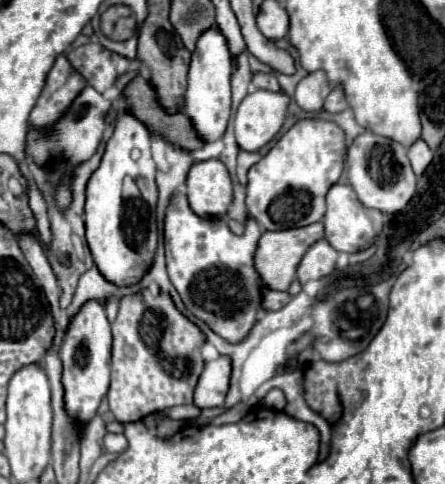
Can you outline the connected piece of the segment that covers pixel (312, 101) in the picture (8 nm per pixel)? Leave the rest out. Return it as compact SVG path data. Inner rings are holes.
M317 70L317 72L311 72L307 74L299 86L297 86L297 92L295 92L295 102L303 108L303 110L321 110L323 108L323 102L325 98L329 96L331 92L331 84L325 76L323 70Z

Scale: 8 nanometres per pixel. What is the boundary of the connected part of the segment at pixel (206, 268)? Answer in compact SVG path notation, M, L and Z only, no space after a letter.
M173 196L165 214L165 256L169 278L179 292L185 308L199 320L203 320L215 334L223 340L237 344L241 342L251 328L255 326L257 312L261 310L263 284L259 272L255 270L255 250L261 238L261 228L255 220L249 220L249 232L245 236L235 236L225 220L203 220L191 208L185 196Z

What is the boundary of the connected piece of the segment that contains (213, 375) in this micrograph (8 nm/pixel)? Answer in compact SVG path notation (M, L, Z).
M219 356L217 360L205 364L193 392L193 404L201 410L223 406L225 392L229 390L229 372L229 356Z

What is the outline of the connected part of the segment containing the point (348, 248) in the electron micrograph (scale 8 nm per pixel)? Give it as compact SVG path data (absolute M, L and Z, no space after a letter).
M335 184L327 194L327 214L323 216L323 224L325 224L325 238L329 240L329 244L333 244L333 248L337 248L339 252L353 254L369 248L375 242L375 238L383 230L383 214L373 210L373 222L371 222L371 210L359 202L353 188L345 184Z

